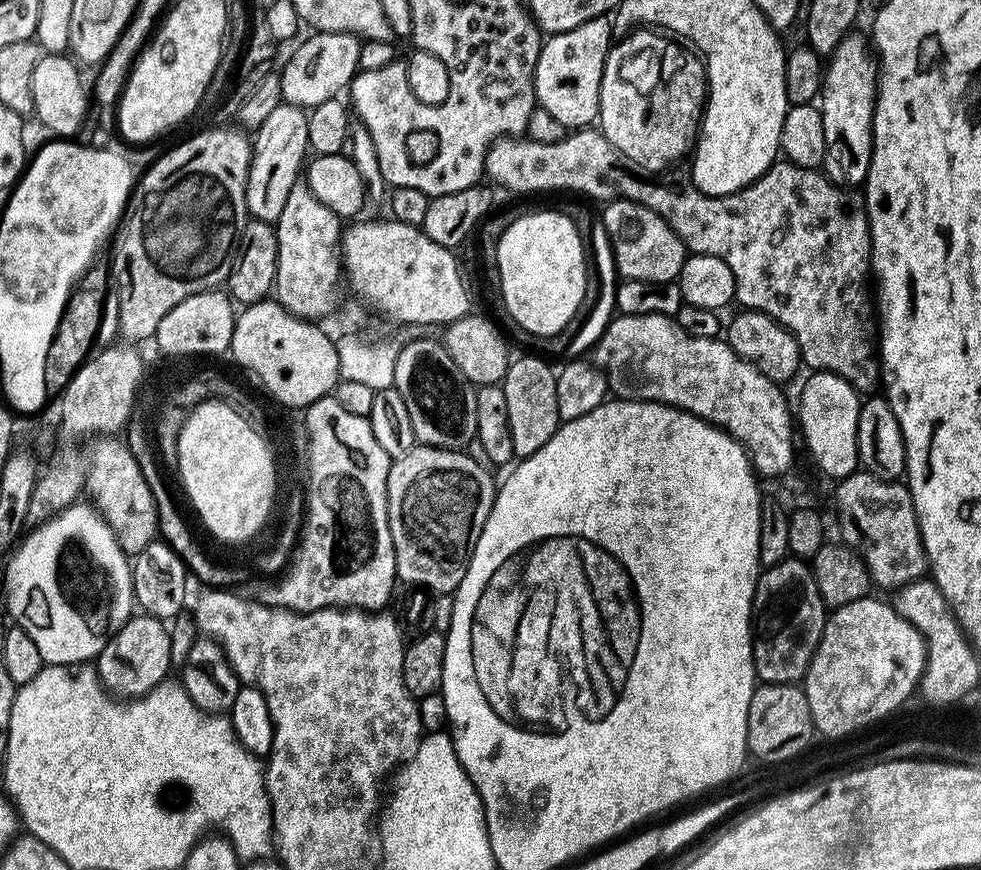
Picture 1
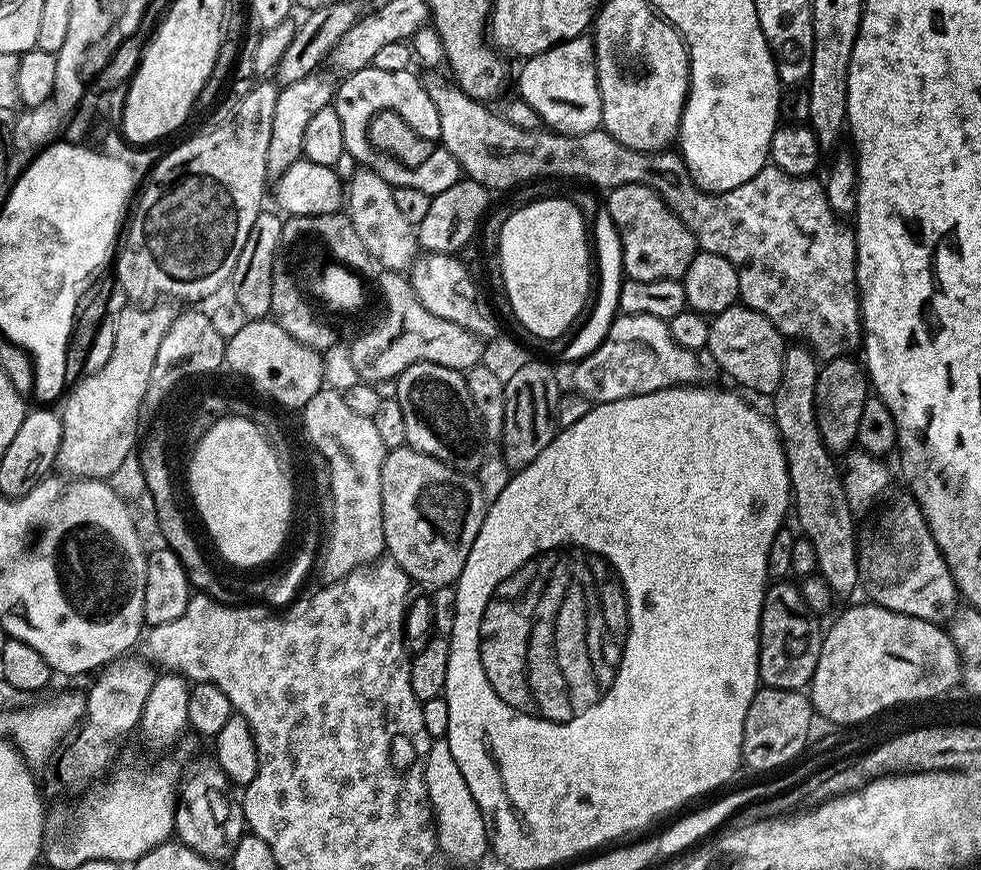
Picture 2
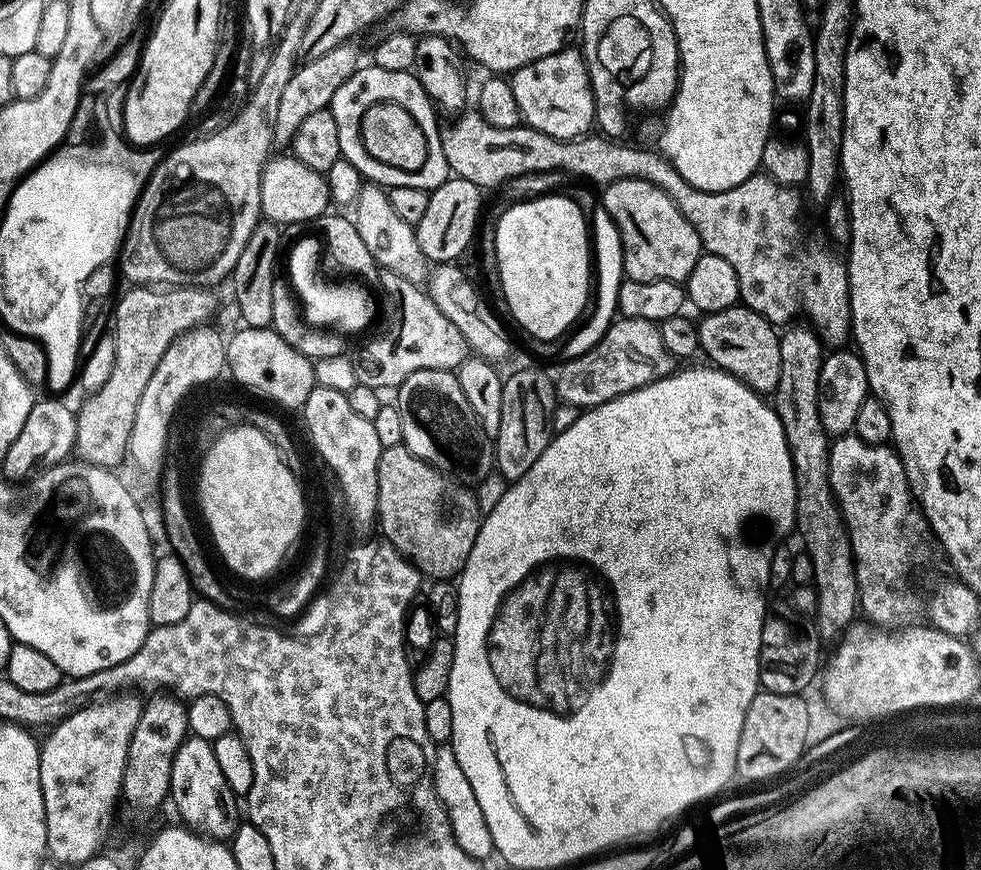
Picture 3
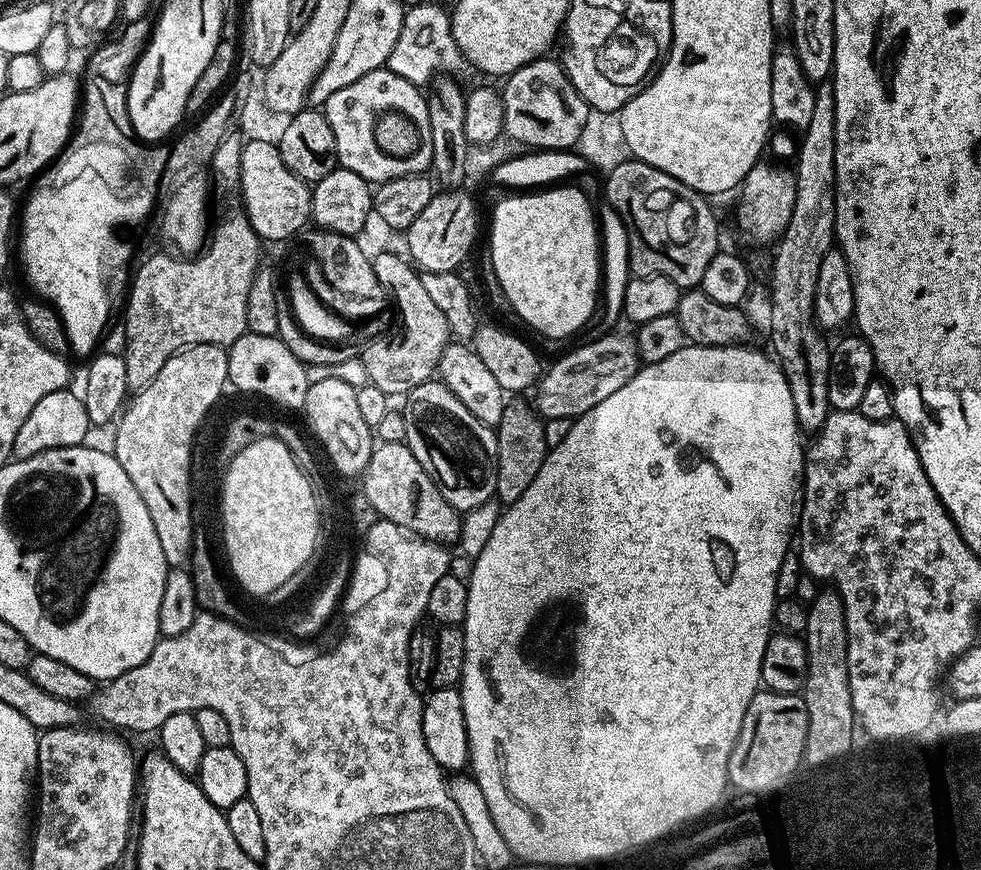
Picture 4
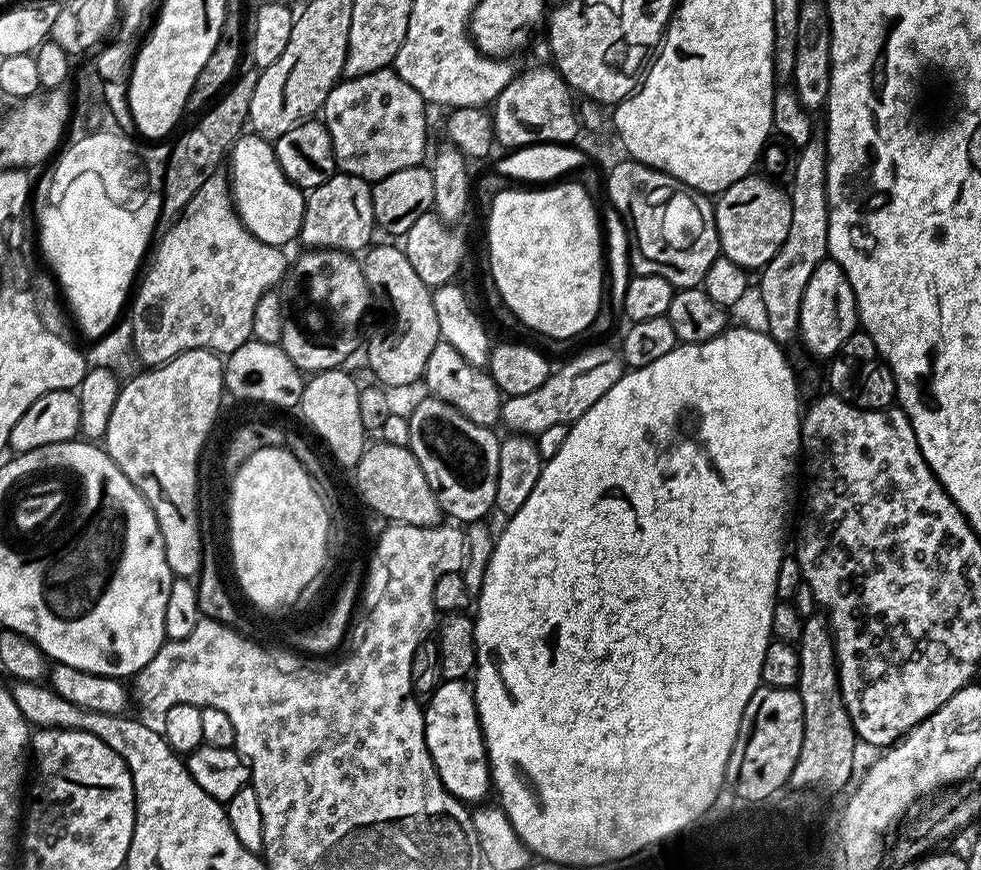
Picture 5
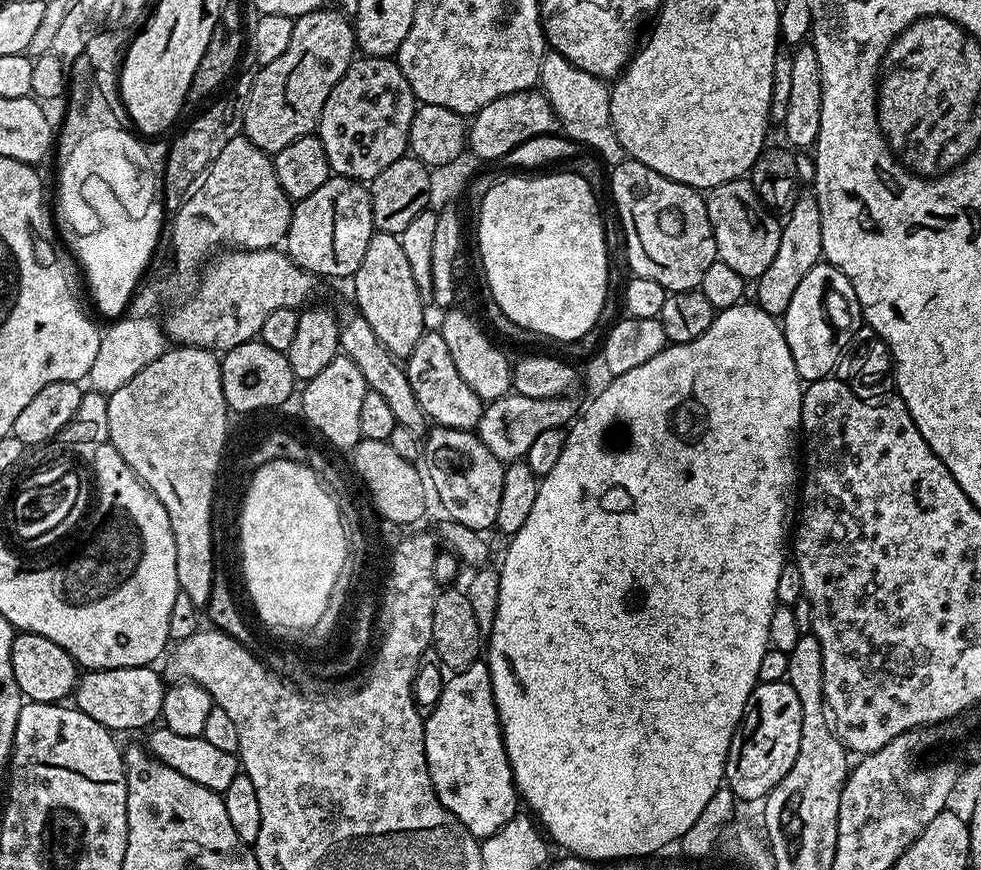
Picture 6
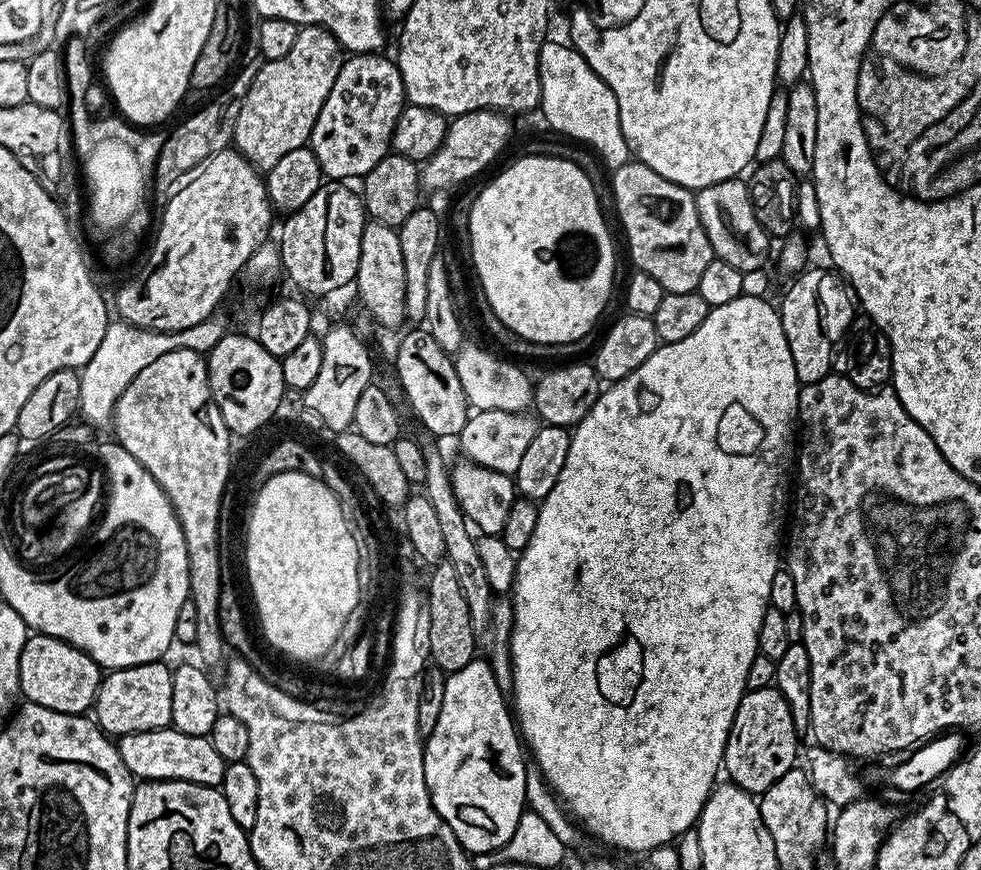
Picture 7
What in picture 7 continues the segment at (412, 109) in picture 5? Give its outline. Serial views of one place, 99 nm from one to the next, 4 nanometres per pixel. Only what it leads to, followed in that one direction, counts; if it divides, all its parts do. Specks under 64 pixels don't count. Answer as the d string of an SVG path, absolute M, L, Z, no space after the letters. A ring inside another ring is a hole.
M352 54L345 59L344 65L338 70L338 78L334 78L334 87L330 89L330 94L326 94L326 102L322 102L322 110L318 114L318 122L314 122L314 130L310 147L312 153L318 158L318 166L323 170L325 177L332 182L352 182L352 179L362 178L370 170L374 170L374 166L378 166L378 162L382 162L382 158L390 155L392 147L392 135L396 129L398 118L406 107L406 97L404 94L404 83L402 82L402 74L396 69L395 63L391 59L388 60L384 54Z

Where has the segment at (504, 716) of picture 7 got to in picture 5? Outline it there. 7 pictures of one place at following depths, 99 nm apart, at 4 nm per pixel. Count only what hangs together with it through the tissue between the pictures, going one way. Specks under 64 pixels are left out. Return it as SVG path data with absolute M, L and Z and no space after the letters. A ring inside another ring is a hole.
M444 680L437 683L423 705L424 733L430 758L449 794L468 806L476 806L493 791L488 751L480 729L475 690L468 680ZM480 800L480 801L479 801Z

